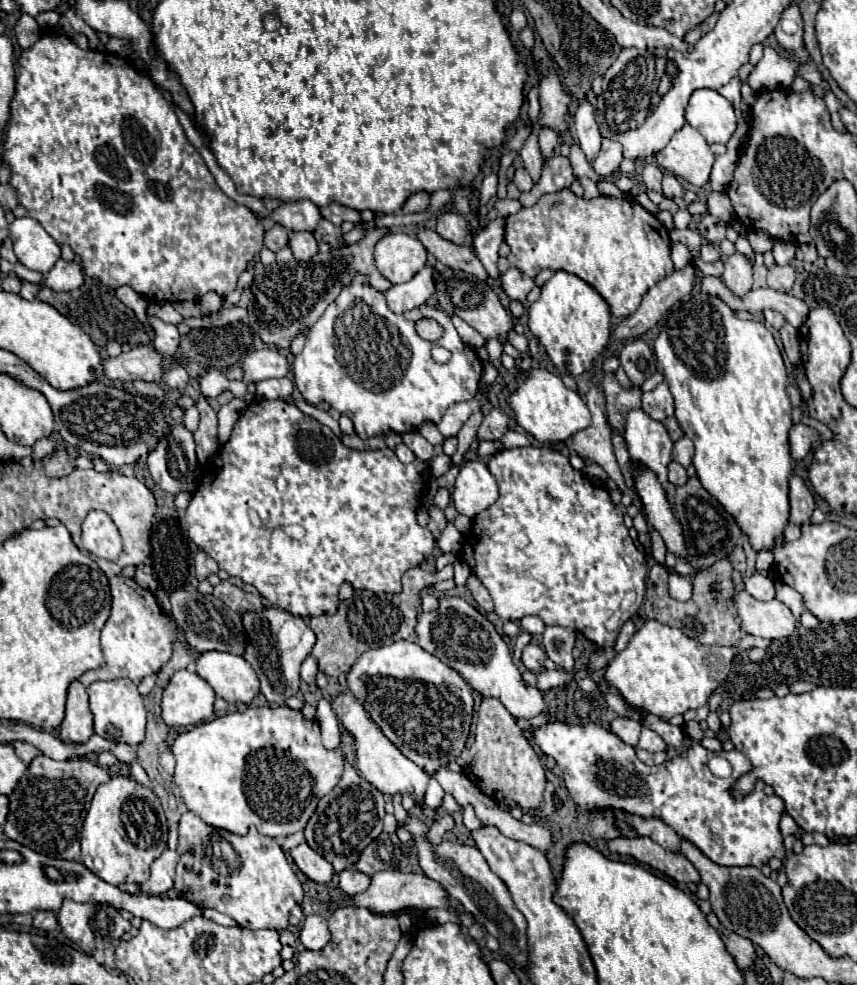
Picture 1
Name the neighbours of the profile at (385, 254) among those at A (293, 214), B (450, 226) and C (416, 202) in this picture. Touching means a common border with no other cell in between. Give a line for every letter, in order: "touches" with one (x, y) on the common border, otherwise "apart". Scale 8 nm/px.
A: apart
B: apart
C: apart

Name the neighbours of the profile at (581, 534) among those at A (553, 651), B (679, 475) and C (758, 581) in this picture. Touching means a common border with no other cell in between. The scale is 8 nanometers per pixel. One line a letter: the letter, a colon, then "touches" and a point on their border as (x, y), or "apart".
A: touches (563, 626)
B: apart
C: apart

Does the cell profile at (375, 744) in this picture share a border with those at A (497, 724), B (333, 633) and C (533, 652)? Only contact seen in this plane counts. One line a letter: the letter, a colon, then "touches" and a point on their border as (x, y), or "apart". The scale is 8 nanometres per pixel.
A: apart
B: apart
C: apart

